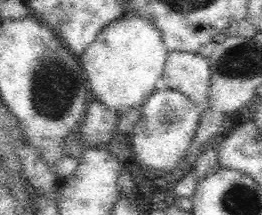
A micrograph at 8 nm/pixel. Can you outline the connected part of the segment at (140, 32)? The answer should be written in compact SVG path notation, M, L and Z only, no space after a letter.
M138 16L123 17L103 29L84 53L78 57L90 86L91 95L101 105L119 116L143 107L147 97L161 87L164 65L170 53L163 36L149 21Z

